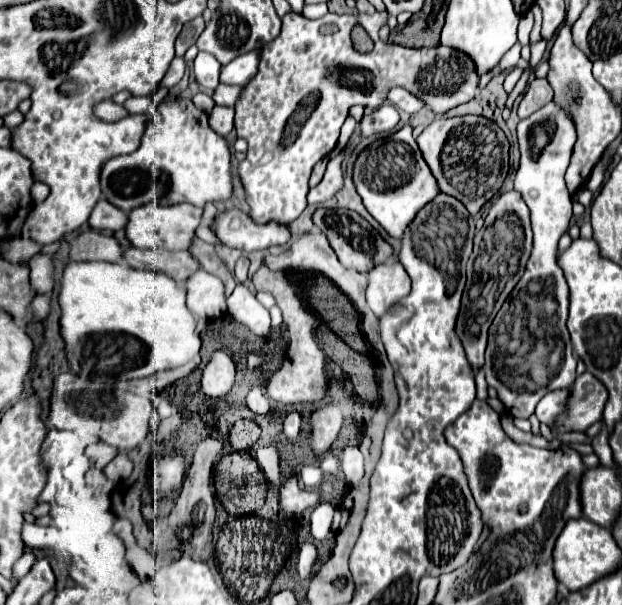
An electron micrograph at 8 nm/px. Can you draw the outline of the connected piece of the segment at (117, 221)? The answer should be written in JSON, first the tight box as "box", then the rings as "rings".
{"box":[88,199,126,231],"rings":[[[100,199],[90,213],[88,225],[98,231],[118,231],[118,229],[124,229],[126,225],[126,213],[110,205],[106,199]]]}

